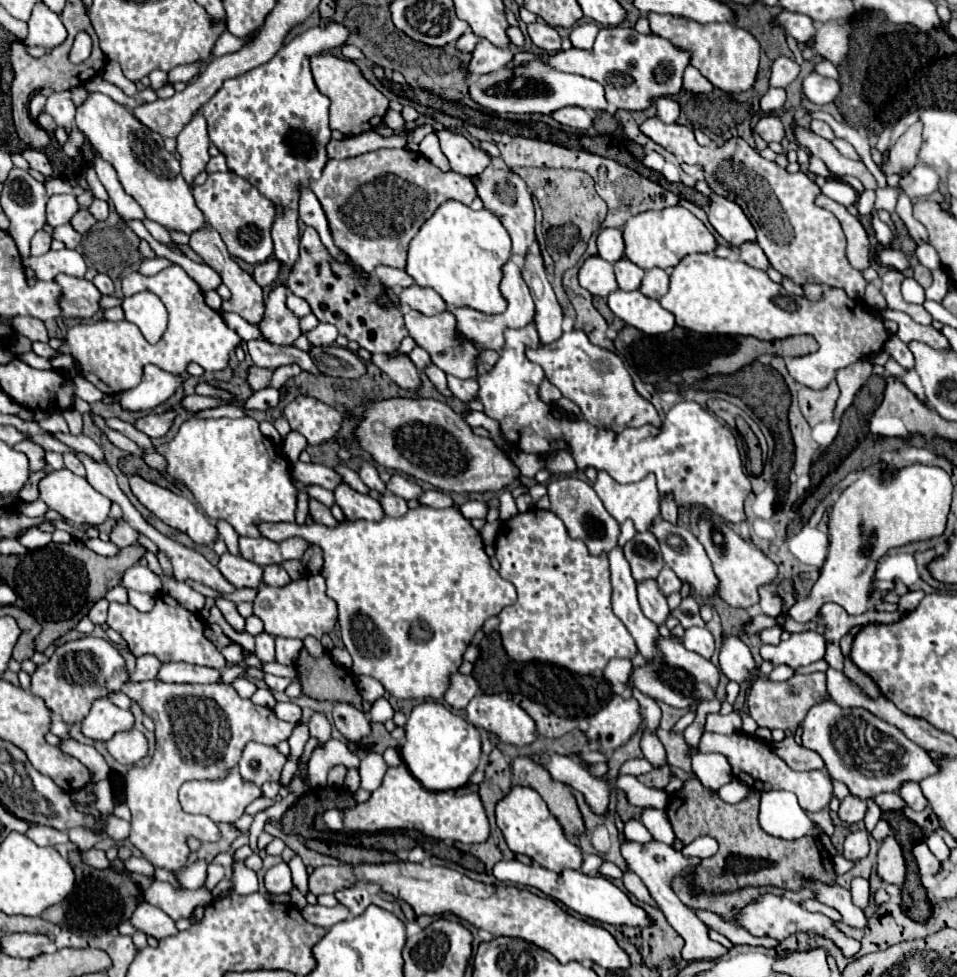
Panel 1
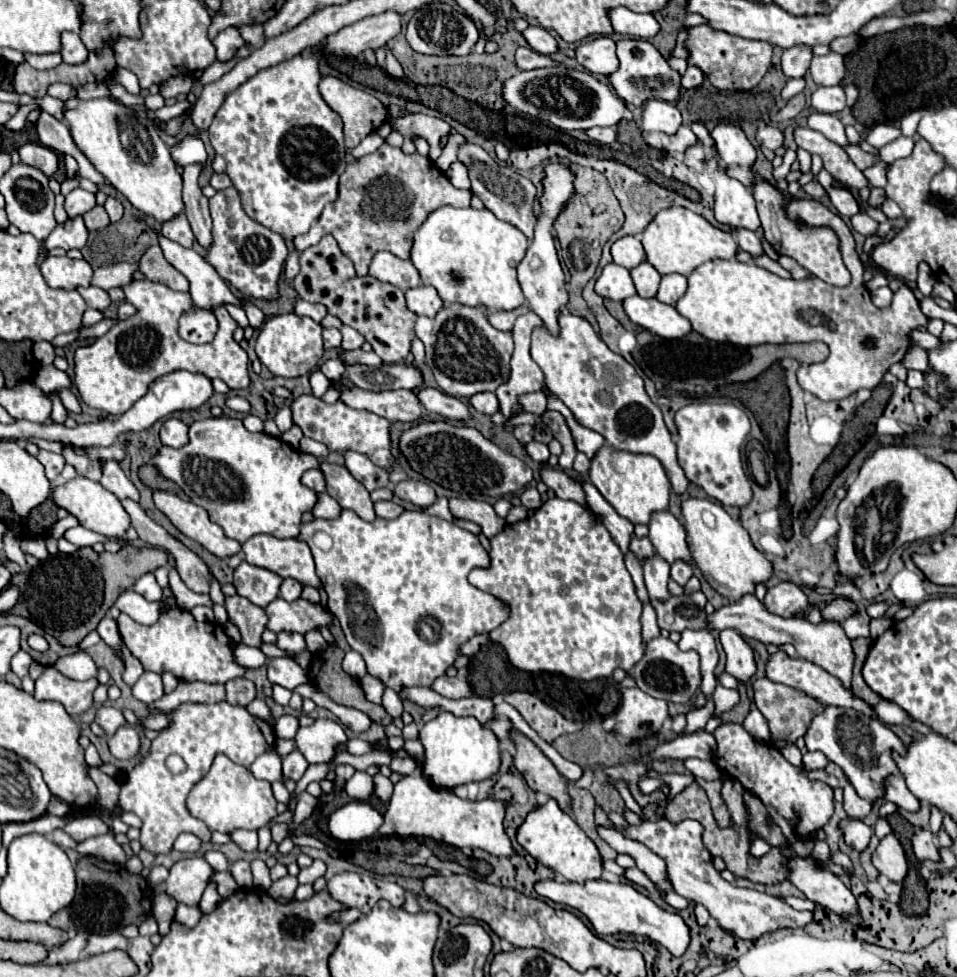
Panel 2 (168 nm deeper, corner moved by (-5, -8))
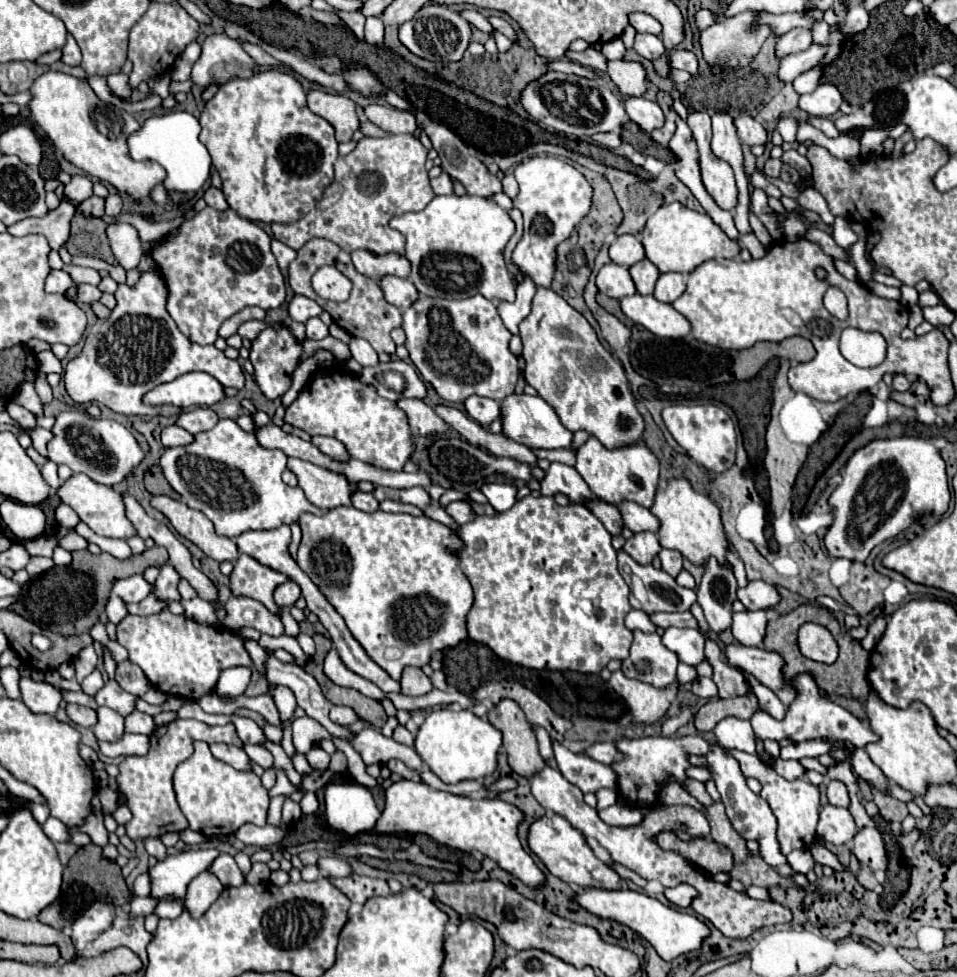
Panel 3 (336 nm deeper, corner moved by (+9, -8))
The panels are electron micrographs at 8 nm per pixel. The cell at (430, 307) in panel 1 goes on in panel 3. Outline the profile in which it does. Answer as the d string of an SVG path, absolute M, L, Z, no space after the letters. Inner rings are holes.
M381 276L379 278L379 286L385 294L385 300L397 308L409 308L409 304L413 304L419 298L417 288L399 276Z

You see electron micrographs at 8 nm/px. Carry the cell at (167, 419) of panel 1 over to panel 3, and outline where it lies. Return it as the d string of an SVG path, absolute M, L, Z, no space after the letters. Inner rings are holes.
M173 424L173 426L167 426L167 428L161 432L161 442L163 442L163 446L167 446L167 448L185 446L185 444L191 444L191 442L193 442L193 434Z

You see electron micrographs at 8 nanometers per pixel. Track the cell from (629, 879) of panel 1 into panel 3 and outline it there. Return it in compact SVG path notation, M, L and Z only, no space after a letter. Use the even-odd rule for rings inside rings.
M535 726L533 730L535 730L535 734L537 734L539 752L541 752L541 756L543 756L545 763L549 764L551 768L558 768L554 758L553 748L551 748L551 738L549 738L547 730L545 730L545 728L541 728L541 726Z

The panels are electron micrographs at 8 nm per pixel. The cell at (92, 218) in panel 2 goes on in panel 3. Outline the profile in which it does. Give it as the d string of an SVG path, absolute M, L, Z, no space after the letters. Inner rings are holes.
M91 196L89 200L81 202L79 210L83 212L83 216L95 216L95 218L101 218L101 216L105 214L105 198Z

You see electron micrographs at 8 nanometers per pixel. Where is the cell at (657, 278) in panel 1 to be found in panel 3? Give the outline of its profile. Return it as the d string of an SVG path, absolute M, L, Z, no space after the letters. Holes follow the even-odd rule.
M669 272L669 274L661 274L655 286L653 296L659 302L675 302L687 288L687 278L685 274L677 274L677 272Z

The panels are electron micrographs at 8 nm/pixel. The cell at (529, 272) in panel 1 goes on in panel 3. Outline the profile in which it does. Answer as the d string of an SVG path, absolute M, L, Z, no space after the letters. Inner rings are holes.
M533 156L515 166L515 178L519 182L519 194L513 206L523 212L525 230L513 250L513 264L519 266L519 280L527 274L537 286L551 286L555 272L555 256L561 240L567 240L577 224L589 214L593 188L585 176L571 164L553 156Z

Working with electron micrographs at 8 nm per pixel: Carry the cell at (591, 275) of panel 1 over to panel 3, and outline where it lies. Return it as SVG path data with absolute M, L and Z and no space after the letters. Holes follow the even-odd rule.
M613 262L605 264L599 270L599 274L597 274L597 288L603 294L607 294L609 298L617 298L617 300L637 292L637 288L633 284L633 278L629 276L629 268L613 264Z

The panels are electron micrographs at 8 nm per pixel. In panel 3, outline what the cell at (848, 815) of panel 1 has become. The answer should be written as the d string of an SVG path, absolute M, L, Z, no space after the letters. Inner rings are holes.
M831 780L829 786L827 786L827 798L831 804L835 806L843 806L847 808L849 806L849 794L847 794L847 786L839 780Z

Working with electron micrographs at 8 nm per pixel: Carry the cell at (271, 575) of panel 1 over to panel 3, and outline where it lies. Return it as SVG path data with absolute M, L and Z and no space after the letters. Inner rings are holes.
M293 580L277 586L277 590L275 590L275 602L281 608L291 608L299 598L301 598L301 588Z

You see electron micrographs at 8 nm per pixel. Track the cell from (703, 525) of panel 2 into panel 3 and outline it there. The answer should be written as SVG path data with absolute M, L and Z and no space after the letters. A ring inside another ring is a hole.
M671 478L665 488L657 488L653 506L649 510L661 522L657 538L663 548L681 552L693 564L705 564L709 556L715 556L721 564L727 564L725 552L729 542L719 518L719 506L707 494L695 492L685 478Z

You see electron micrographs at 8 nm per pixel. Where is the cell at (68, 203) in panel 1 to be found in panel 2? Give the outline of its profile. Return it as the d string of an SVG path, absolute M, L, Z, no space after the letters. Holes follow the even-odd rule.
M75 188L73 192L69 192L65 196L65 204L63 208L67 210L67 216L83 216L87 214L91 208L95 206L95 194L83 190L83 188Z

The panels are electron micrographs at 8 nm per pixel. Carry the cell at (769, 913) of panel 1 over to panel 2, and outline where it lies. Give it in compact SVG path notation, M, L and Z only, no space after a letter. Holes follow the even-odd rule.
M665 818L657 822L643 820L639 826L627 826L623 830L625 836L643 842L667 862L667 874L677 894L695 904L703 904L709 914L719 922L719 926L737 934L737 938L753 940L781 928L801 928L813 922L813 912L797 912L783 898L775 898L757 890L737 888L725 882L711 864L711 854L701 842L703 826L695 820L683 820L679 824L671 824Z

